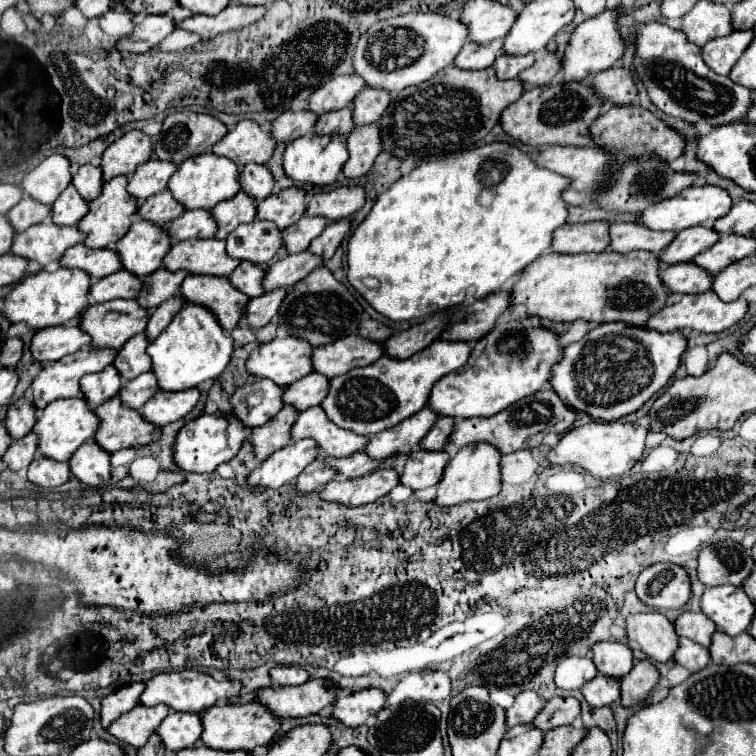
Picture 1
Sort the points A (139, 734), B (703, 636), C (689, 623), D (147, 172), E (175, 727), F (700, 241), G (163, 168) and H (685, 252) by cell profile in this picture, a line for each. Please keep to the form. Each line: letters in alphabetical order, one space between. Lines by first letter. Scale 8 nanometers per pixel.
A
B C
D G
E
F H

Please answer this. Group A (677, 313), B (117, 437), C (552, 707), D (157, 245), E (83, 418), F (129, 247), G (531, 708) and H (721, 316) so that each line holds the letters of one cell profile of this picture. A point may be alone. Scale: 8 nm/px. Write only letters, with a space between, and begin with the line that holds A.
A H
B
C
D F
E
G

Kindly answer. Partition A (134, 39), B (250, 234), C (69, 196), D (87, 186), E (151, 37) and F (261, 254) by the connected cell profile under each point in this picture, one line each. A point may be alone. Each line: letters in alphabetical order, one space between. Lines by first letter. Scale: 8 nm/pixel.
A E
B F
C
D

